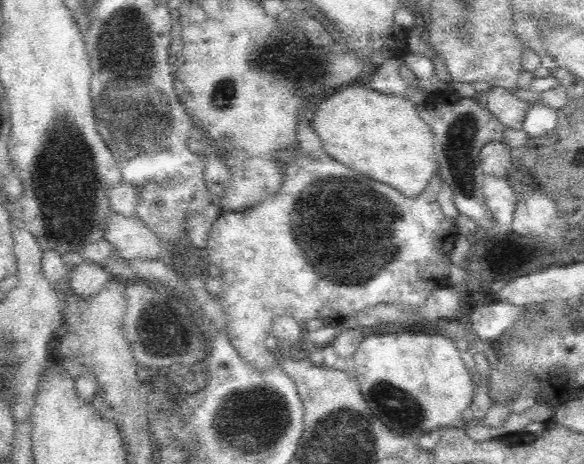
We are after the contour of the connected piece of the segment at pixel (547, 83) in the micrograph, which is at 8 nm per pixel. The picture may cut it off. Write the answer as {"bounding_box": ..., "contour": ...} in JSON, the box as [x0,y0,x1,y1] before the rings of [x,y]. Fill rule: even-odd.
{"bounding_box":[524,76,558,138],"contour":[[[546,76],[546,78],[536,78],[532,82],[532,86],[528,88],[532,92],[532,96],[536,98],[536,102],[530,102],[530,110],[526,112],[526,118],[524,118],[524,132],[530,136],[530,138],[538,138],[538,136],[544,136],[548,134],[550,130],[554,130],[558,126],[558,112],[552,110],[550,106],[544,106],[540,104],[540,94],[544,90],[552,90],[554,86],[558,86],[558,80],[552,76]]]}

